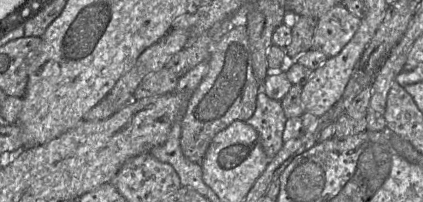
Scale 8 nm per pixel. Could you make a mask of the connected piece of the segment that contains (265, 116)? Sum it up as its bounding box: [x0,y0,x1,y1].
[246,85,286,158]

